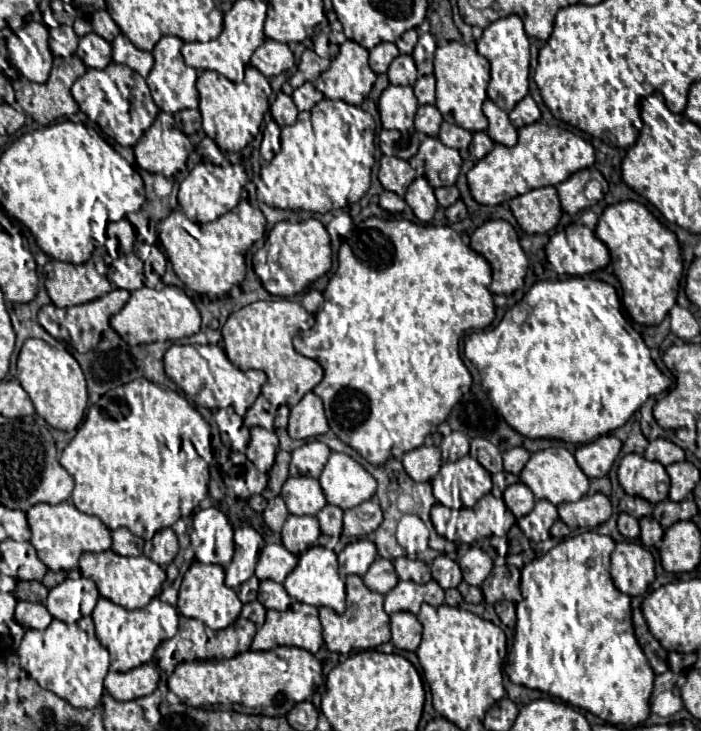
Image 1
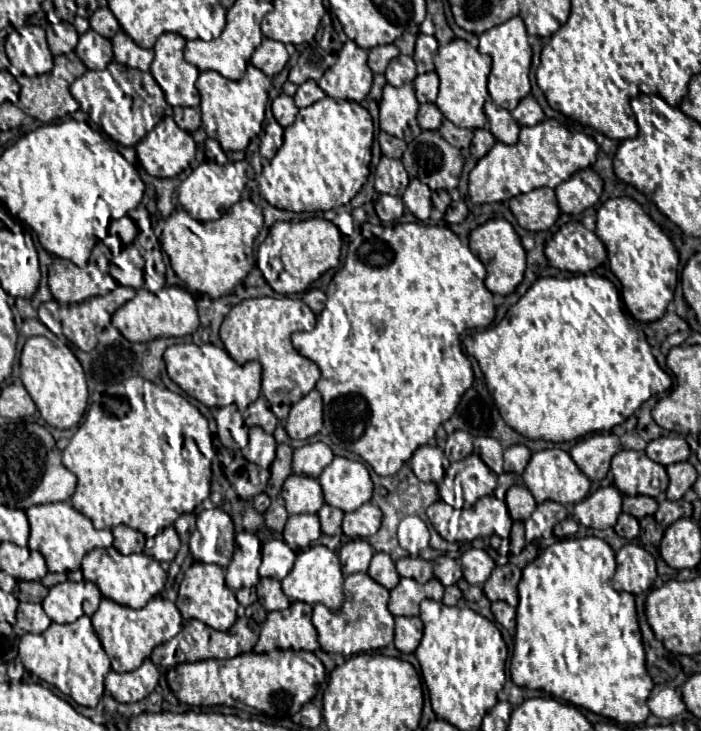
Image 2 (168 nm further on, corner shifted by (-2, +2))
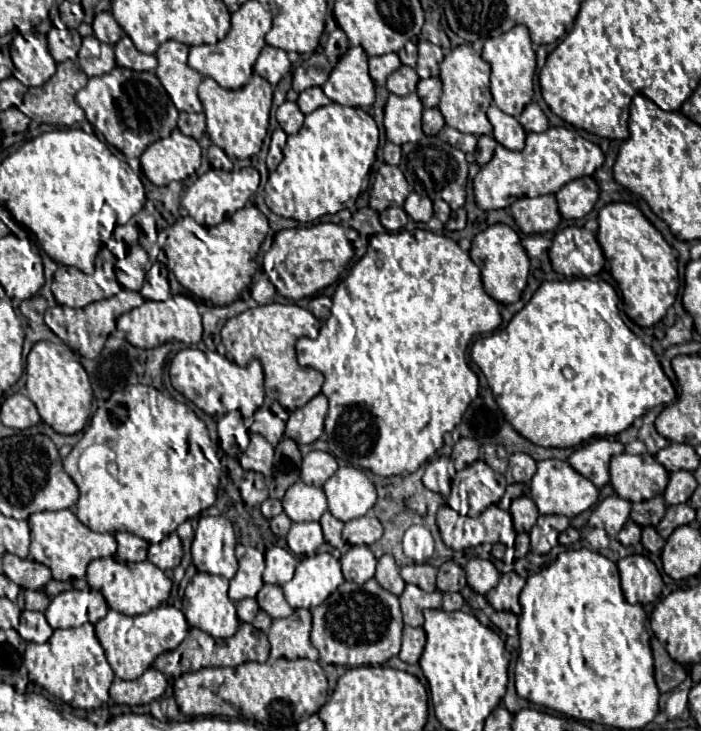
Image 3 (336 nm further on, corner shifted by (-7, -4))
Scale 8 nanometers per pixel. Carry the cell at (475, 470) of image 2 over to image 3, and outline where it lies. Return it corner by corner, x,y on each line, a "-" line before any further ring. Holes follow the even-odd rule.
479,459
456,473
447,505
463,516
479,515
489,505
499,503
505,487
505,475
493,471

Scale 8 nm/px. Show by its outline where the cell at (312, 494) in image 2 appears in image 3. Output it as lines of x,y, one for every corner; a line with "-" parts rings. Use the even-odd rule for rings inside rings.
297,481
283,497
283,509
291,521
319,521
327,511
327,497
321,487

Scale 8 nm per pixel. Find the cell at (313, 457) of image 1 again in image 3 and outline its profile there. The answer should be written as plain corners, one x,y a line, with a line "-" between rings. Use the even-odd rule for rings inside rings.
309,451
303,457
301,481
307,485
323,487
323,483
337,471
337,461
325,451

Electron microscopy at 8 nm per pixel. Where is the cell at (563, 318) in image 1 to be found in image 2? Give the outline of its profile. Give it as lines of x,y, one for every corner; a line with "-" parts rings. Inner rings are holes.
594,272
562,279
538,278
496,327
470,333
464,347
478,361
502,419
528,439
562,443
588,433
610,431
644,401
673,386
672,379
656,363
644,331
626,321
618,289

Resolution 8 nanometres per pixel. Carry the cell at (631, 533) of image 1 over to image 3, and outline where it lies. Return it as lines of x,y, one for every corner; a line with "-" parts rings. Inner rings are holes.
629,519
629,521
623,525
623,529
619,531
617,539
619,539
625,547
633,547
633,545
637,545
637,543
641,541
641,527

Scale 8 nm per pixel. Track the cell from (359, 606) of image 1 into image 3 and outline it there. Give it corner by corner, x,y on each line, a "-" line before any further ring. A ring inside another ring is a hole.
369,579
365,585
343,583
325,603
311,611
313,631
311,643
317,647
321,661
345,667
381,665
399,653
401,647
401,609
399,599

